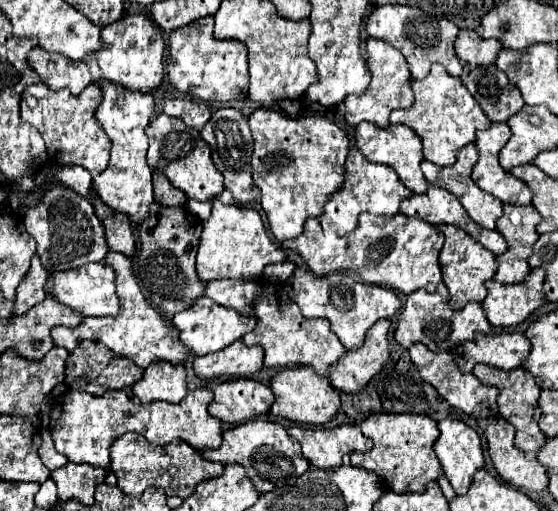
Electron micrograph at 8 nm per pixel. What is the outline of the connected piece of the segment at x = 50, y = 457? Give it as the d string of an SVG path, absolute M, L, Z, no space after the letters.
M48 429L42 431L40 459L42 459L42 463L44 463L50 471L54 471L54 469L58 469L58 467L62 467L62 465L68 463L68 459L66 459L64 455L60 455L60 453L54 449L54 445L52 445L52 437L50 437L50 431L48 431Z

